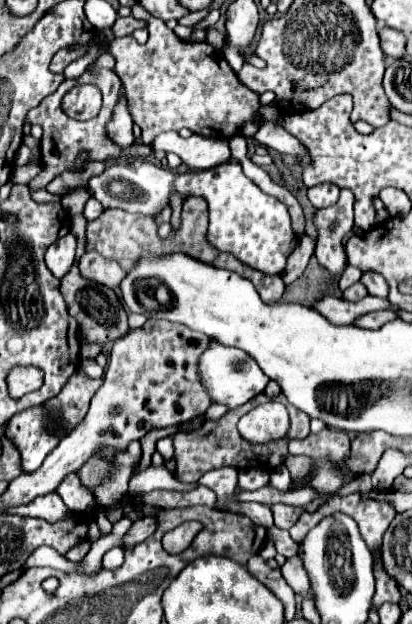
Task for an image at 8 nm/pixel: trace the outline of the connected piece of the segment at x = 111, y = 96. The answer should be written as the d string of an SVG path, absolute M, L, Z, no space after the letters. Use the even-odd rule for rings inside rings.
M99 70L97 74L85 72L81 78L77 80L65 80L59 88L63 88L63 96L67 94L67 90L75 88L79 82L93 82L101 92L103 92L103 106L97 118L81 122L81 120L73 120L69 118L61 106L59 100L53 100L53 94L45 98L45 106L37 106L27 114L27 122L31 124L39 124L43 128L43 140L41 144L51 144L51 158L41 158L43 162L43 170L29 182L31 190L41 190L45 188L53 178L57 178L63 172L81 172L89 162L119 162L119 160L133 160L133 158L147 158L153 152L153 146L143 146L133 142L131 146L119 146L115 144L105 130L105 124L113 118L113 110L119 102L119 92L121 92L121 80L113 70ZM81 152L87 152L87 158L81 166L77 166L77 158Z

